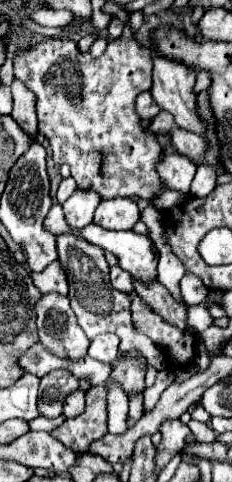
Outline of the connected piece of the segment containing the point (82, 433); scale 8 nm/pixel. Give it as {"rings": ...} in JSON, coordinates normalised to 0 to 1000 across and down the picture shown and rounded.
{"rings":[[[444,801],[375,809],[375,846],[332,867],[289,867],[220,896],[289,929],[349,938],[461,900],[461,813]]]}

